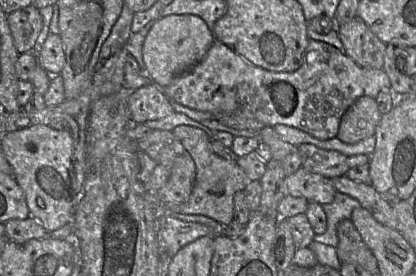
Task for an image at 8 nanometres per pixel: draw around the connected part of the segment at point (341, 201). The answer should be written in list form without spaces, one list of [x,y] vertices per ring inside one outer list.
[[[336,192],[333,201],[322,207],[326,215],[326,231],[321,235],[315,234],[314,240],[336,248],[338,245],[337,225],[342,220],[350,219],[353,210],[360,207],[360,203],[346,194]]]

